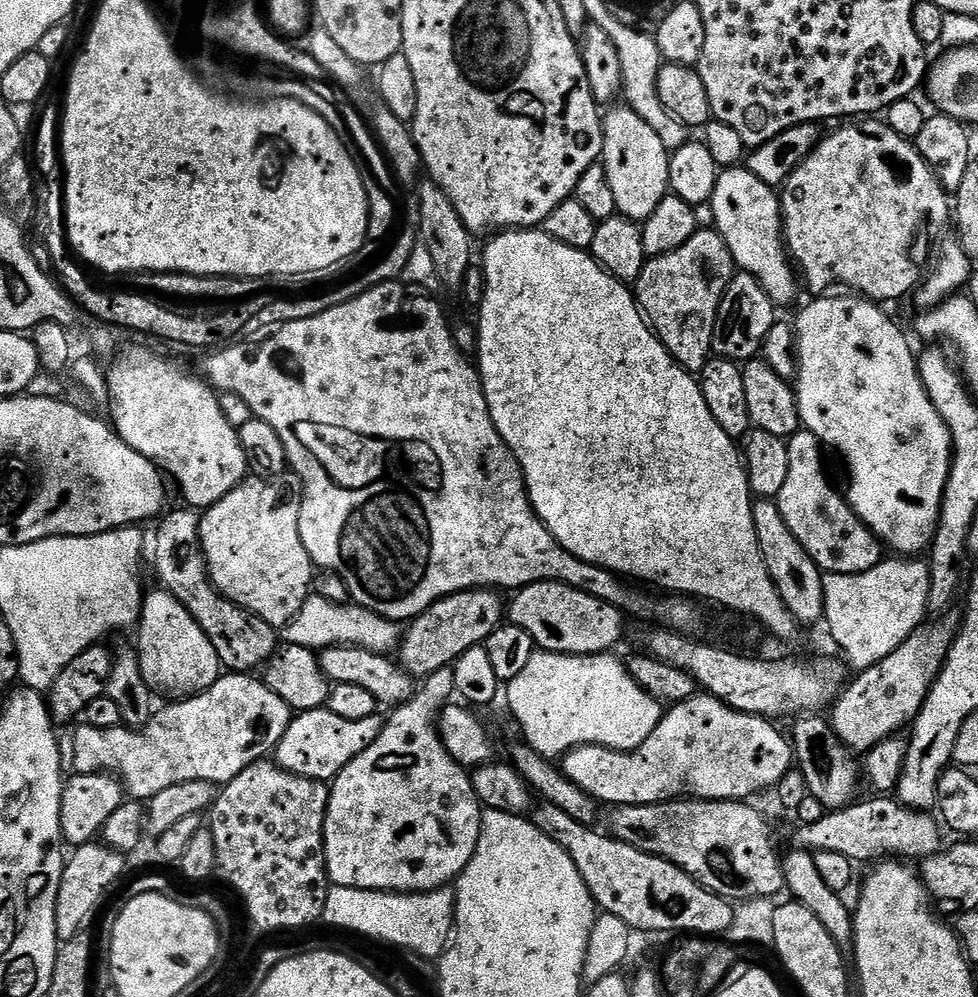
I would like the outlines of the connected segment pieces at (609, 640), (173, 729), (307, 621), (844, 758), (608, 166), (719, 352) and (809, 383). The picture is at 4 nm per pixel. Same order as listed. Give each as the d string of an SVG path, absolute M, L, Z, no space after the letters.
M557 580L528 584L513 596L516 597L506 604L507 623L526 630L541 652L561 652L567 656L608 654L624 636L625 613Z
M224 674L219 680L214 682L214 686L210 686L204 692L199 692L197 696L177 699L175 702L168 702L164 709L157 711L143 728L129 728L127 726L117 726L107 728L106 730L98 730L94 726L86 723L79 725L80 729L72 736L72 764L77 773L94 774L95 772L106 772L116 777L124 786L125 793L133 801L147 802L151 800L154 794L162 794L162 790L166 790L169 786L178 786L178 782L210 782L217 786L223 786L231 782L234 778L238 778L238 774L242 774L242 770L246 770L246 766L255 764L256 761L265 759L275 749L276 743L282 738L282 734L286 734L286 730L290 726L293 718L293 711L290 706L286 706L286 702L282 702L282 698L278 698L278 694L274 694L274 690L270 690L264 685L263 679L257 678L252 674Z
M315 594L309 595L302 610L298 610L298 614L294 614L292 621L282 629L283 643L313 650L329 648L335 644L349 644L371 652L388 654L399 645L401 639L402 628L397 621L387 620L355 602L335 604L326 597Z
M800 714L791 721L790 739L798 771L804 776L808 795L818 798L826 810L846 808L857 799L856 787L862 784L862 764L857 753L836 737L831 723L820 714Z
M612 106L603 117L604 151L602 163L606 170L606 182L610 182L610 191L619 215L628 220L642 222L654 214L658 202L669 195L668 158L670 149L662 146L662 140L634 110L627 106Z
M737 271L726 286L714 326L712 351L717 357L747 362L761 355L766 334L778 323L777 305L760 288L759 282L748 272Z
M825 294L819 298L809 299L809 304L806 305L805 308L797 314L796 324L794 323L794 391L796 394L796 405L800 411L800 423L805 429L807 429L807 431L813 432L813 434L815 434L815 436L820 439L821 445L823 445L825 449L831 450L831 448L833 448L833 450L836 451L842 459L844 459L844 464L846 467L848 467L848 492L846 491L846 499L848 501L848 504L851 506L851 508L853 508L853 510L855 510L856 517L858 517L859 520L868 529L870 529L874 535L876 535L877 540L883 542L885 545L887 545L887 547L889 544L889 546L894 550L893 553L896 554L920 554L920 551L922 551L923 548L925 551L925 549L931 545L932 536L934 533L936 533L936 523L940 517L940 503L944 497L944 487L946 486L948 475L952 469L952 435L946 426L946 422L942 418L942 414L938 414L938 410L934 406L934 402L930 402L930 398L926 394L924 383L920 377L920 366L918 363L917 353L915 351L912 353L912 348L910 345L908 345L908 340L906 337L904 337L903 330L900 329L899 326L896 325L895 322L892 321L891 318L888 317L882 309L880 309L883 307L881 307L879 303L873 302L859 294L840 294L844 296L832 295L836 294Z

